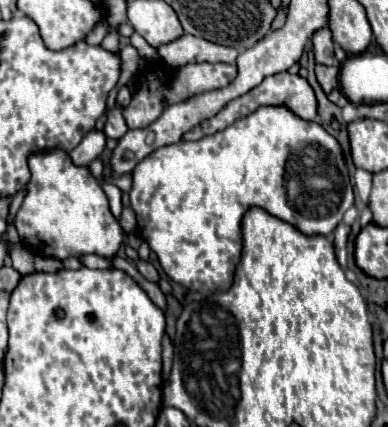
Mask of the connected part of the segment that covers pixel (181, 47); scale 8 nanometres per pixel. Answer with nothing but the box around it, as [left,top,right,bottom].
[157,34,237,68]

